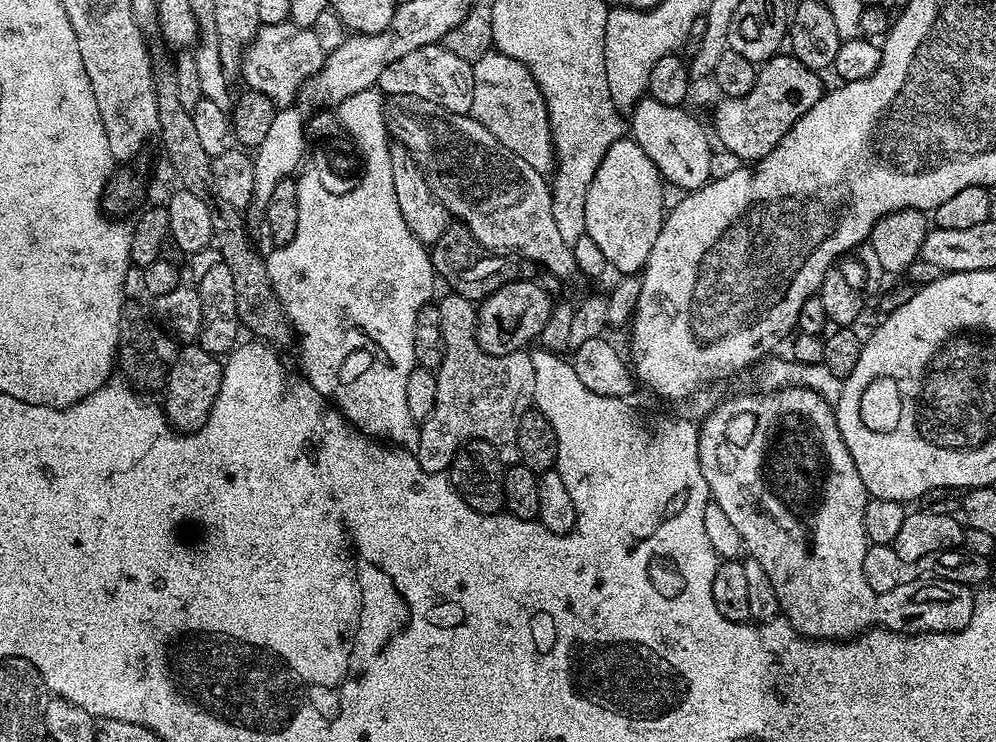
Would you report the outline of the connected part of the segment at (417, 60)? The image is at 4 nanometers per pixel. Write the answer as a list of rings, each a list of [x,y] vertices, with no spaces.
[[[443,43],[422,46],[422,50],[410,50],[410,54],[398,58],[398,62],[390,62],[390,66],[382,70],[378,87],[385,97],[426,98],[426,102],[434,102],[439,108],[466,116],[470,113],[473,99],[473,61],[450,54]]]

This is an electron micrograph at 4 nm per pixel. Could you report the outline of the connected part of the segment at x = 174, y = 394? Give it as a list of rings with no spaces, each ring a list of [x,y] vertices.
[[[188,342],[166,368],[166,383],[162,389],[162,407],[168,423],[181,434],[197,432],[210,418],[210,410],[222,386],[224,365],[215,356],[200,348],[199,343]]]

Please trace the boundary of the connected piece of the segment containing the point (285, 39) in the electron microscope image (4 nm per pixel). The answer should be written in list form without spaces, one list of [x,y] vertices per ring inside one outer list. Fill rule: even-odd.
[[[291,22],[261,24],[256,37],[248,43],[244,57],[240,59],[239,75],[251,91],[266,94],[277,106],[292,106],[297,103],[304,83],[318,74],[324,64],[326,52],[311,28],[303,28]]]

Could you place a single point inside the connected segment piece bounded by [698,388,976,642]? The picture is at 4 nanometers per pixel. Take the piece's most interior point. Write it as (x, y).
(774, 461)

